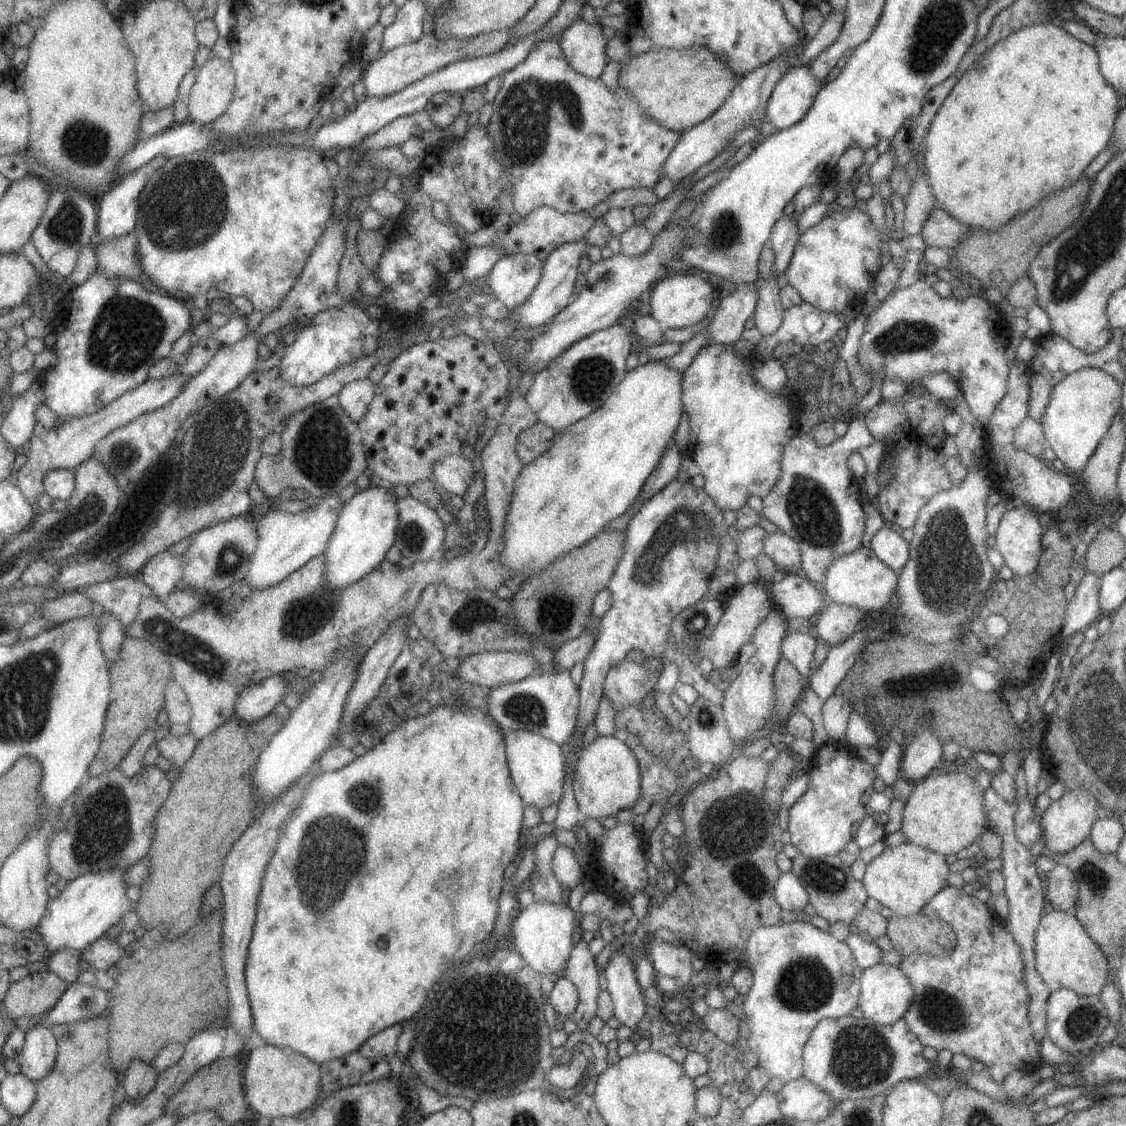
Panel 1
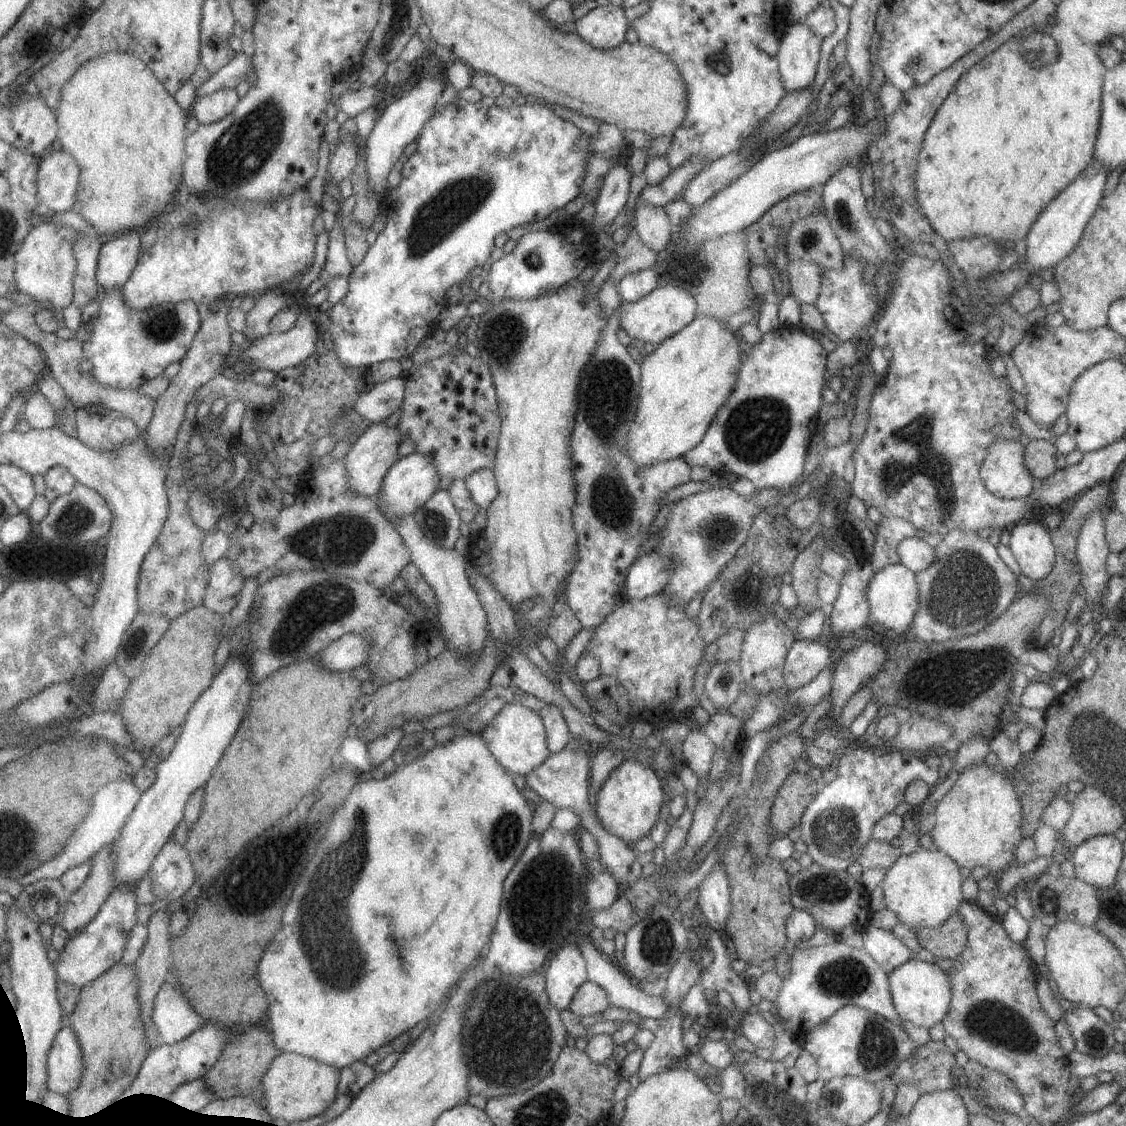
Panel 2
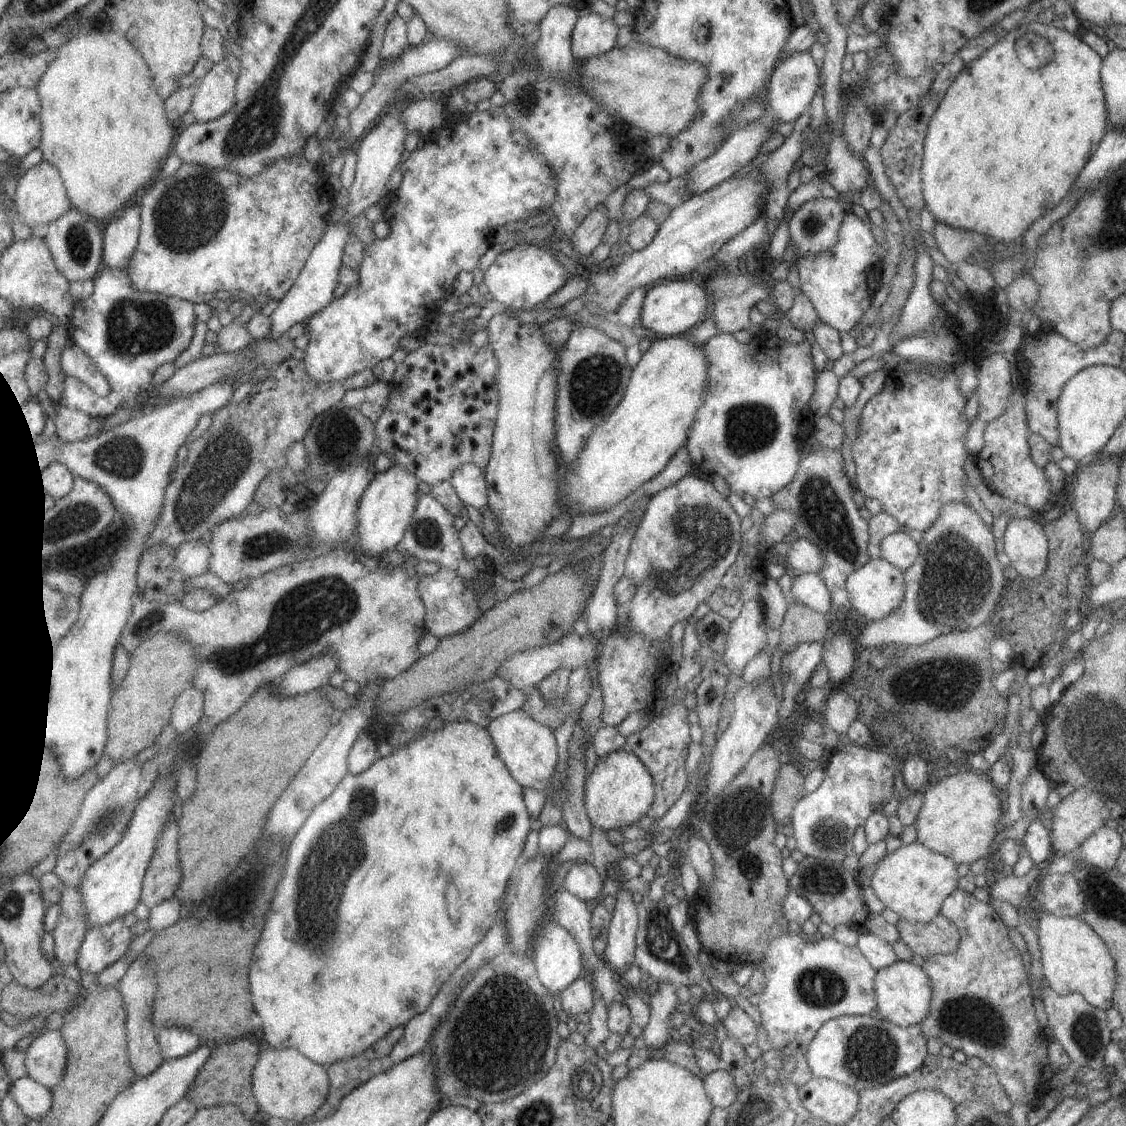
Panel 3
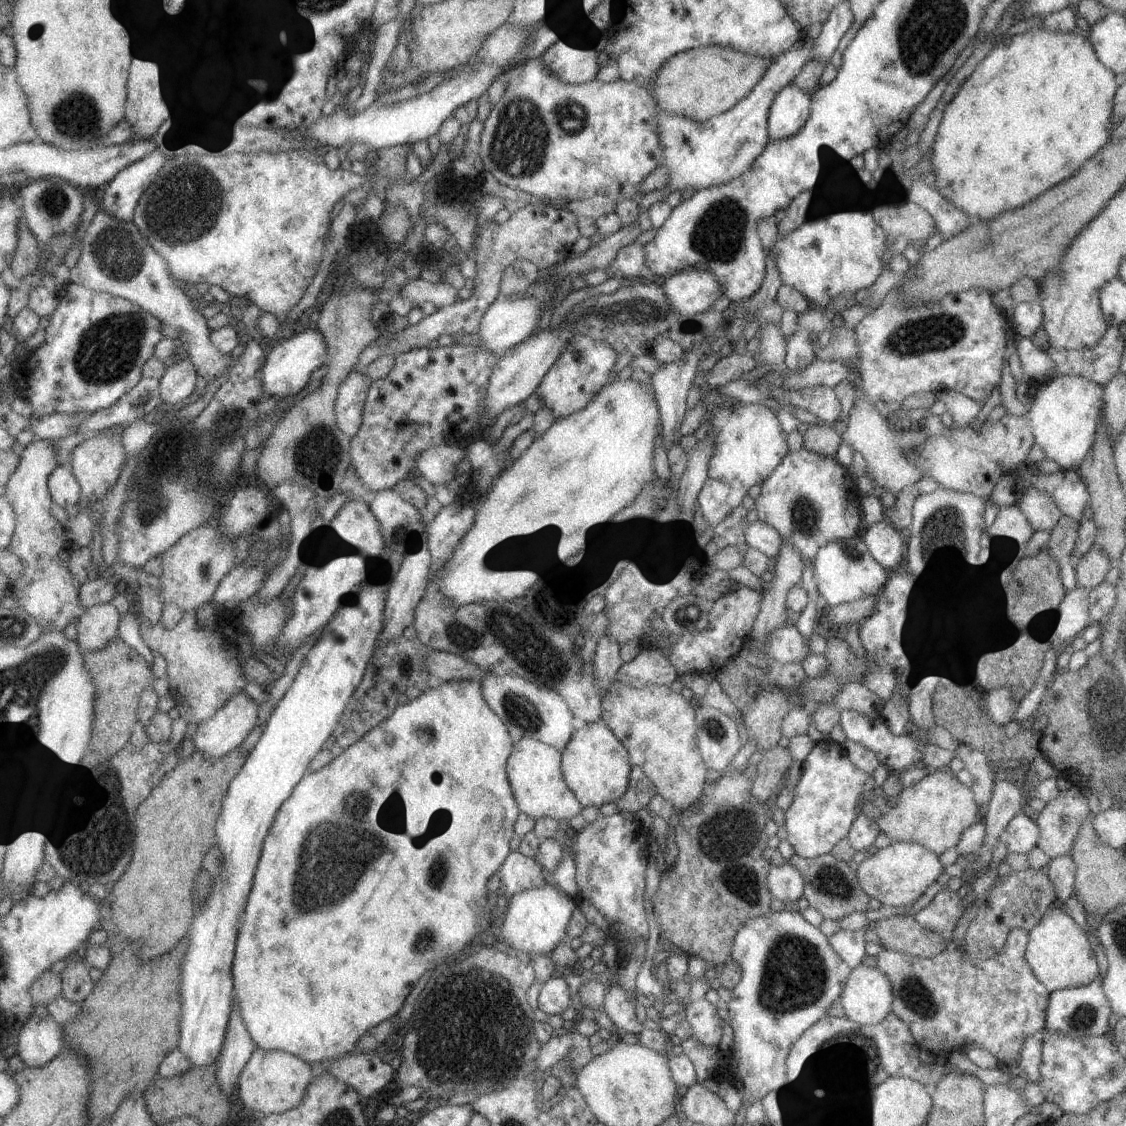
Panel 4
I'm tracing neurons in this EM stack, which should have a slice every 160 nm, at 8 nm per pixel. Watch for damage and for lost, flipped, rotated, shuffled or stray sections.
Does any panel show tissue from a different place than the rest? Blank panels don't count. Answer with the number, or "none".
none

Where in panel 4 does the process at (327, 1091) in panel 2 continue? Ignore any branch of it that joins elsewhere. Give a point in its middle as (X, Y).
(274, 1082)

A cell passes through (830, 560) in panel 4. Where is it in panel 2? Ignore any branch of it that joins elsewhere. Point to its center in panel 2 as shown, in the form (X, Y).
(893, 600)

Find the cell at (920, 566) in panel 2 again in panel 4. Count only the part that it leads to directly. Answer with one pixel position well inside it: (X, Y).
(883, 542)

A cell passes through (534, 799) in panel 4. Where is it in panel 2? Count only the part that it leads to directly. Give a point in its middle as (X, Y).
(515, 735)

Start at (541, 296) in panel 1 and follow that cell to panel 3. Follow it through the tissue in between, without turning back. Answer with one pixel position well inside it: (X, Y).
(589, 234)

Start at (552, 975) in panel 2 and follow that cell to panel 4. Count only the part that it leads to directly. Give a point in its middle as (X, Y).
(537, 918)

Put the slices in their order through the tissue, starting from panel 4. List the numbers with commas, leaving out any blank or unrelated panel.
4, 1, 3, 2

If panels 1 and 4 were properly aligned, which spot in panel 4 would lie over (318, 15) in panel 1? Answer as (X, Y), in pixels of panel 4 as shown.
(318, 15)

